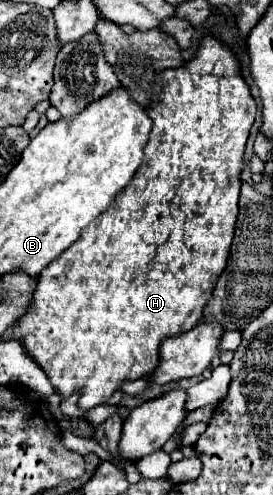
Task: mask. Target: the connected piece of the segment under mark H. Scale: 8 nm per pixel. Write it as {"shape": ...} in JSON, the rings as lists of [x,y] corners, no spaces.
{"shape":[[[213,36],[203,38],[201,48],[197,56],[187,62],[183,68],[177,70],[167,70],[159,74],[159,80],[155,80],[155,98],[149,108],[149,116],[153,118],[153,128],[149,134],[149,142],[145,146],[145,156],[141,166],[137,168],[137,174],[133,176],[131,184],[125,188],[123,194],[115,198],[115,202],[103,212],[93,226],[89,224],[77,242],[73,242],[57,260],[53,260],[41,274],[37,282],[37,290],[33,294],[33,308],[19,320],[19,328],[23,334],[23,346],[25,350],[35,358],[35,362],[43,368],[47,374],[49,382],[53,384],[55,392],[61,394],[61,398],[69,398],[75,392],[79,392],[77,408],[81,410],[91,410],[99,404],[105,404],[115,390],[119,390],[125,382],[145,378],[149,376],[157,364],[159,364],[159,346],[163,338],[179,336],[183,332],[189,332],[195,328],[201,318],[203,318],[203,308],[207,300],[213,294],[213,288],[217,284],[217,278],[221,276],[227,258],[229,258],[229,246],[233,240],[233,230],[235,230],[235,220],[239,212],[239,188],[241,188],[241,170],[243,170],[243,150],[245,142],[249,136],[249,130],[255,120],[255,110],[257,104],[249,92],[249,86],[241,78],[239,72],[239,62],[235,60],[233,52],[215,40]]]}

